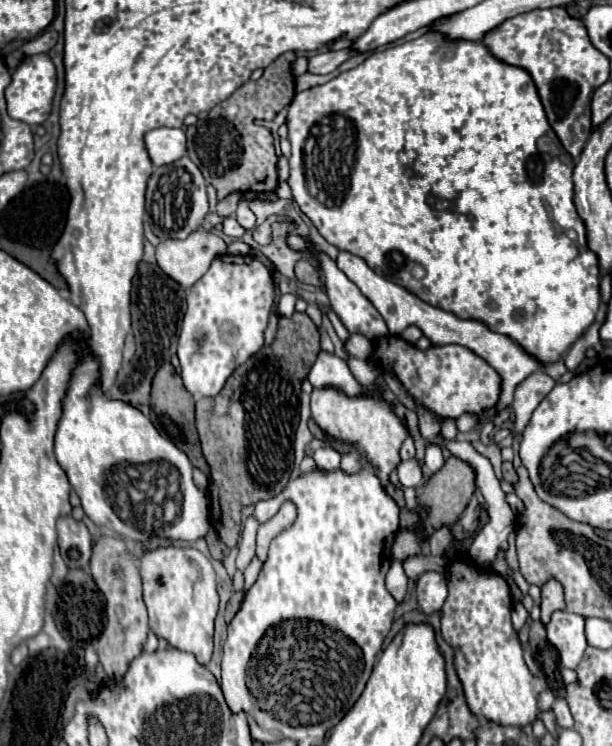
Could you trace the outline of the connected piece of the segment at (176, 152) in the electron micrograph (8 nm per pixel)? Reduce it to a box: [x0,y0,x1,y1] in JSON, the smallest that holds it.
[144,129,186,165]

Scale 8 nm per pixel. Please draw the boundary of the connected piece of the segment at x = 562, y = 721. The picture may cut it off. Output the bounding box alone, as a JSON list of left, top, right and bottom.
[552,699,574,729]

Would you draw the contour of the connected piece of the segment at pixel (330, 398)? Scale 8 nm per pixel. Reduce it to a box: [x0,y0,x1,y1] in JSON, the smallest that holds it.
[312,387,408,487]

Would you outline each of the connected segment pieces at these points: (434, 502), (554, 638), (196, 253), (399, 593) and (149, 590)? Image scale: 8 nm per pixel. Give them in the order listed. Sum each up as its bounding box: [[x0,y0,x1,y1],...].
[[416,455,476,533],[546,611,588,669],[156,231,226,289],[386,561,408,603],[140,547,219,665]]

